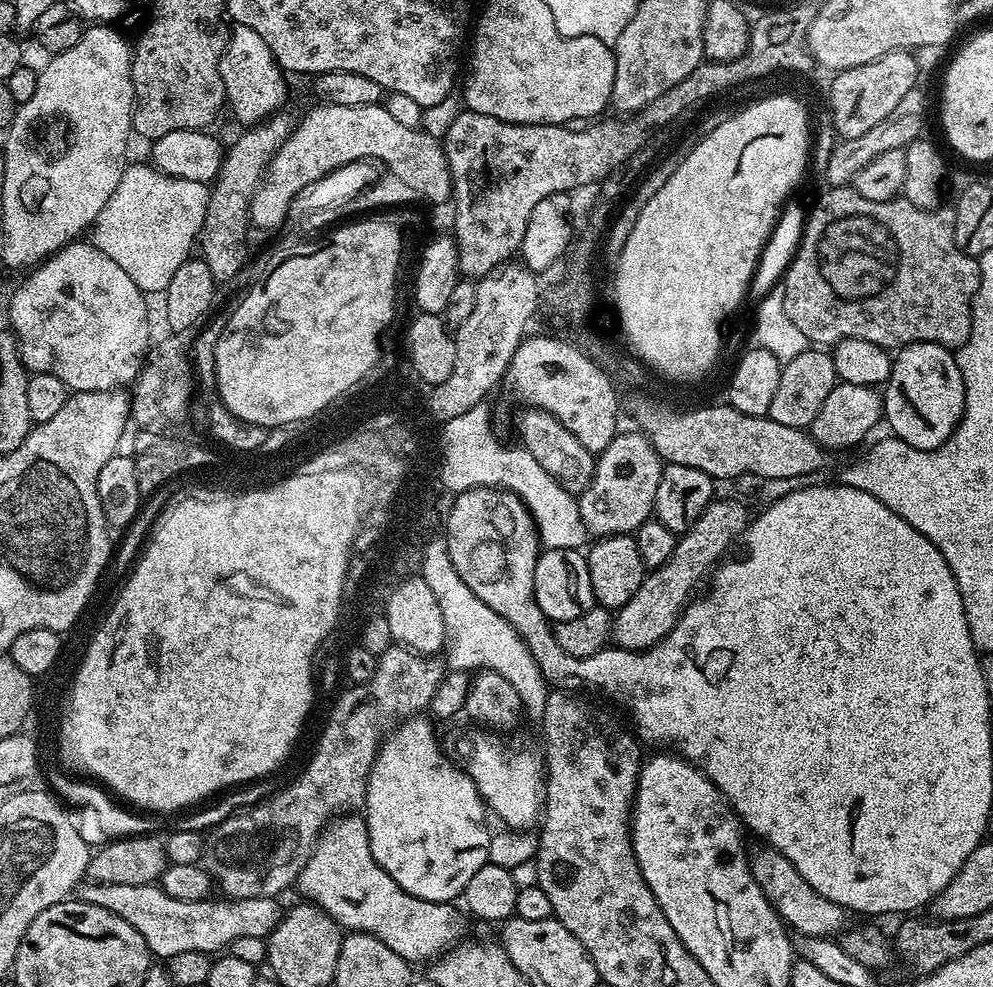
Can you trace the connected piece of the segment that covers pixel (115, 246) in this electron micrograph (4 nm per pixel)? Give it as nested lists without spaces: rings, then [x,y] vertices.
[[[129,163],[118,182],[118,190],[110,194],[110,202],[102,206],[102,214],[90,229],[90,242],[106,258],[114,258],[145,294],[163,293],[174,270],[193,255],[194,245],[206,218],[209,185],[190,182],[162,174],[151,163]]]

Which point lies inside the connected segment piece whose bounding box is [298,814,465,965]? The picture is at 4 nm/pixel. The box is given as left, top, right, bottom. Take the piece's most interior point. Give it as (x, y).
(342, 877)

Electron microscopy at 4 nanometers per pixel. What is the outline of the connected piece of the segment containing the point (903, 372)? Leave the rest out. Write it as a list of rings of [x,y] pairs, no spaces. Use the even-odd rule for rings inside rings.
[[[918,342],[908,344],[895,353],[890,378],[882,388],[884,401],[883,419],[888,420],[891,435],[902,442],[914,446],[914,450],[929,452],[942,446],[952,437],[958,422],[964,413],[964,379],[955,355],[941,344],[934,342]]]

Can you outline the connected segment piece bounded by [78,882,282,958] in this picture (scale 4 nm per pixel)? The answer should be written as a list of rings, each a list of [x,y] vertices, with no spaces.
[[[84,882],[79,885],[78,896],[94,906],[102,906],[102,910],[110,910],[110,914],[118,914],[122,922],[130,922],[130,926],[134,926],[134,930],[142,934],[148,951],[156,958],[186,954],[186,950],[220,954],[231,949],[238,938],[267,938],[278,926],[282,915],[279,904],[281,901],[270,896],[182,902],[178,898],[170,898],[170,894],[160,889],[159,883],[114,886]]]

